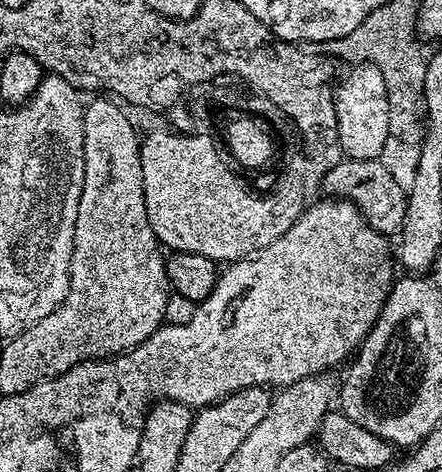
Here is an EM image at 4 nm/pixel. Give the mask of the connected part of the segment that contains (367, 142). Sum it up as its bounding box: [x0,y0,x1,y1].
[333,62,391,160]

